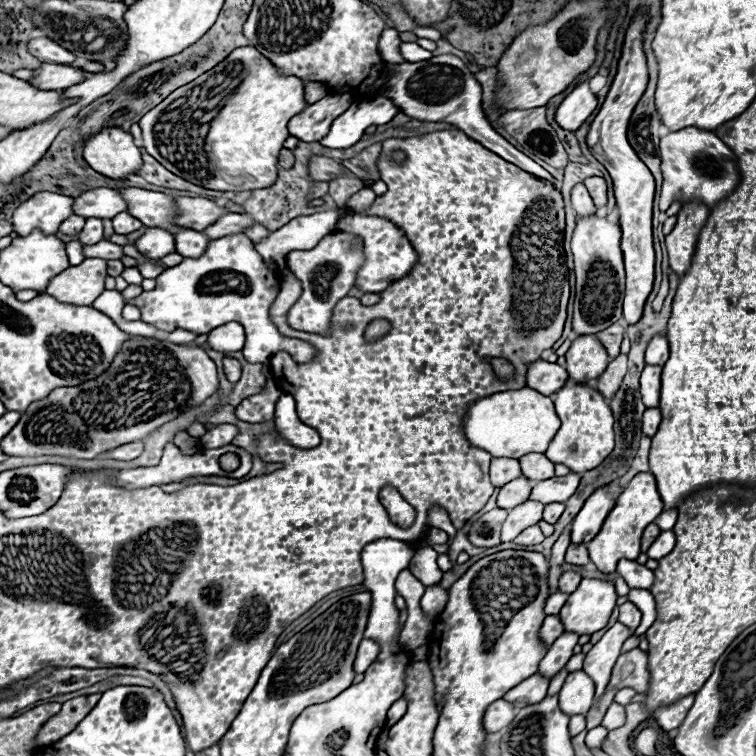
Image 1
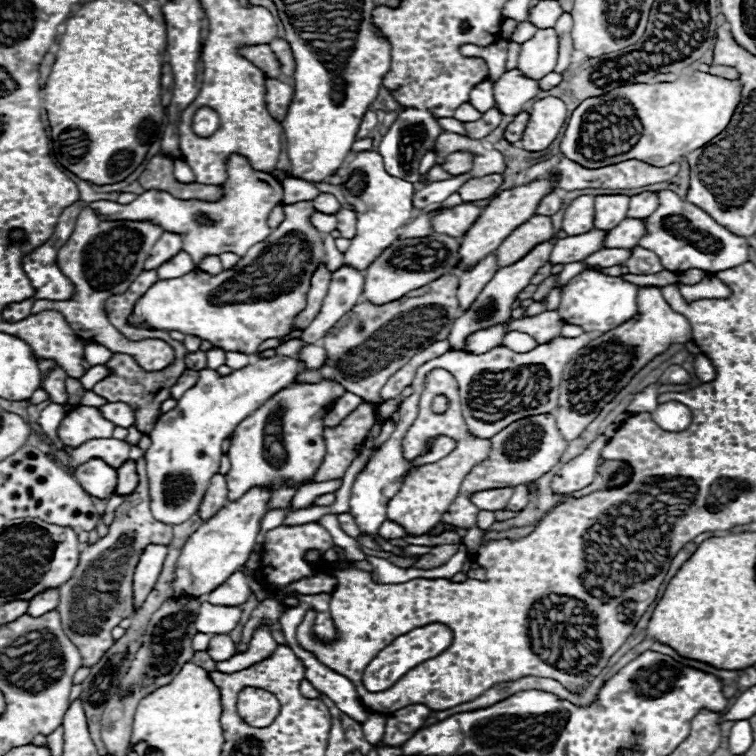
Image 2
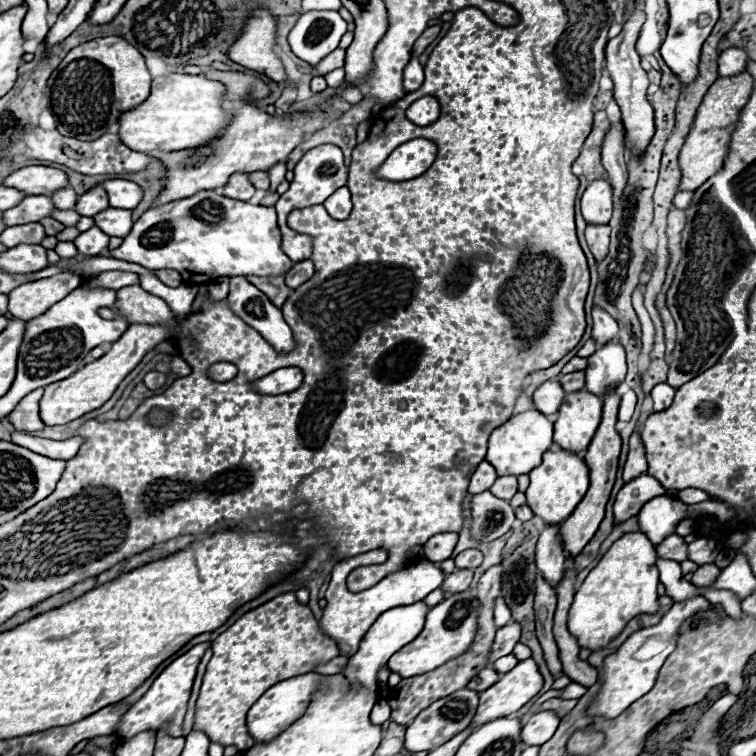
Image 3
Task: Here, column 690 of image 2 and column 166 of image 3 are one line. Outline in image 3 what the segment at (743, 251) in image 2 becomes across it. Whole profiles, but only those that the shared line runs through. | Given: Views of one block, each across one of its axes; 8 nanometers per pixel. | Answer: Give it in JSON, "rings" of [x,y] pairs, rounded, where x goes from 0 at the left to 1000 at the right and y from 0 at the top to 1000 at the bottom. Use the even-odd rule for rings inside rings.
{"rings":[[[270,251],[251,262],[193,278],[177,294],[175,307],[164,315],[159,328],[148,331],[146,339],[185,349],[196,357],[235,357],[241,368],[251,376],[280,373],[291,365],[370,365],[386,352],[386,344],[373,331],[373,307],[368,304],[362,275],[307,265],[294,257],[286,257],[283,251]]]}

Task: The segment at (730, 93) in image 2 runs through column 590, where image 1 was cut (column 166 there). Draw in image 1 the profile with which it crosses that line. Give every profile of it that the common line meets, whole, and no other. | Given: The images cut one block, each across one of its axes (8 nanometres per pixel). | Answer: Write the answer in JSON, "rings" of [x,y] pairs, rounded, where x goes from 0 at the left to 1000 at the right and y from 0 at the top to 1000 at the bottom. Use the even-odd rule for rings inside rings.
{"rings":[[[320,61],[296,77],[286,90],[270,95],[251,111],[233,116],[206,143],[188,153],[185,169],[190,198],[228,230],[278,251],[320,254],[354,249],[365,238],[368,201],[373,188],[381,183],[378,164],[386,153],[392,153],[392,148],[399,148],[402,140],[402,108],[397,103],[370,101],[365,90],[360,90],[357,79],[349,79],[339,63]]]}

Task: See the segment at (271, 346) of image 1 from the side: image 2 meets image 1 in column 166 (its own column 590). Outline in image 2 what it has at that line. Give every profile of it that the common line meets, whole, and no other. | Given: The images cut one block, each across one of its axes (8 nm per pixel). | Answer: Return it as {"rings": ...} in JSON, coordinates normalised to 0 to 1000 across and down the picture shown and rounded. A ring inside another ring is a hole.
{"rings":[[[775,354],[765,365],[759,365],[751,376],[743,378],[743,397],[738,405],[738,415],[746,426],[754,421],[767,421],[767,434],[772,439],[804,439],[828,423],[839,421],[844,413],[841,405],[844,378],[823,370],[823,365],[804,365],[786,354]]]}

